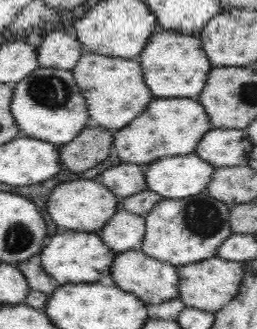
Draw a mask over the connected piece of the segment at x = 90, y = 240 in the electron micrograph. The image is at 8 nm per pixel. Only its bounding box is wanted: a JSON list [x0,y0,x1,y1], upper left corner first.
[40,230,114,284]

